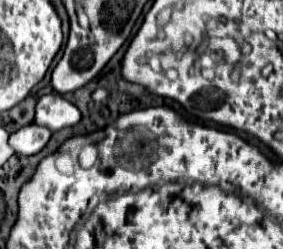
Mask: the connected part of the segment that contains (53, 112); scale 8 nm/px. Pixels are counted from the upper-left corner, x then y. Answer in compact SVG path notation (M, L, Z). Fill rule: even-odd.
M45 94L37 102L35 122L47 126L51 132L57 132L67 126L75 126L81 120L81 114L75 104L65 100L61 94Z

